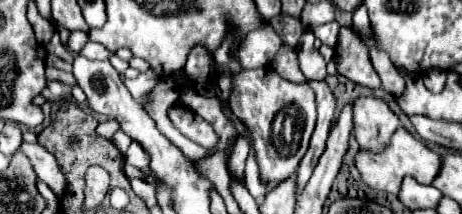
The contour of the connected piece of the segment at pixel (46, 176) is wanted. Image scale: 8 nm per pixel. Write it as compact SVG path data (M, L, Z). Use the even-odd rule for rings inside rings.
M23 142L21 150L31 160L37 180L45 182L53 190L53 194L57 198L61 198L65 192L65 178L63 178L61 170L57 168L57 160L45 148L41 148L39 143Z

